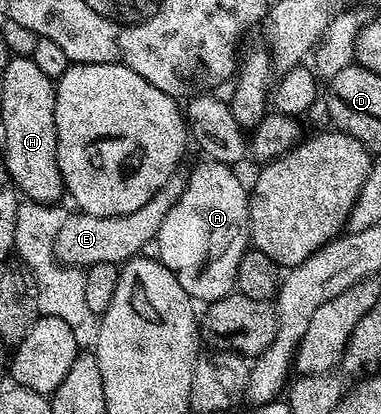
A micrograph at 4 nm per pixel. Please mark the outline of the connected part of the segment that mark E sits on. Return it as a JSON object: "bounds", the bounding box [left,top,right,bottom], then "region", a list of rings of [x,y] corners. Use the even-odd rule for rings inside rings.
{"bounds":[55,174,185,269],"region":[[[184,174],[172,175],[167,181],[167,185],[163,185],[163,189],[159,189],[159,193],[155,193],[155,197],[151,197],[151,201],[147,201],[147,205],[143,205],[143,209],[135,209],[135,213],[127,213],[119,217],[99,217],[84,213],[70,214],[58,236],[55,237],[56,260],[66,268],[84,269],[100,263],[124,265],[129,260],[138,258],[143,245],[146,245],[147,241],[156,239],[159,225],[163,225],[163,217],[167,217],[167,213],[171,213],[175,201],[179,201],[185,188],[185,180]]]}

